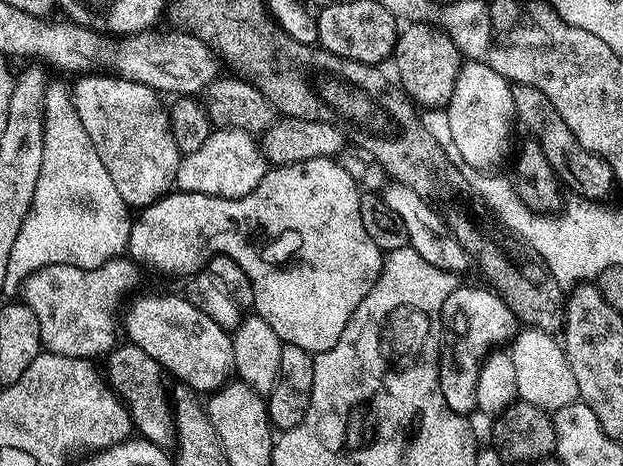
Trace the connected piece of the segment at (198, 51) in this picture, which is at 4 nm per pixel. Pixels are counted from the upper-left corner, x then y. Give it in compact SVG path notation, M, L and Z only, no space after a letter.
M190 30L167 31L164 35L140 33L124 40L123 51L115 55L114 70L122 78L132 79L154 91L166 93L171 97L198 96L206 92L220 78L221 59L211 47L203 43Z

